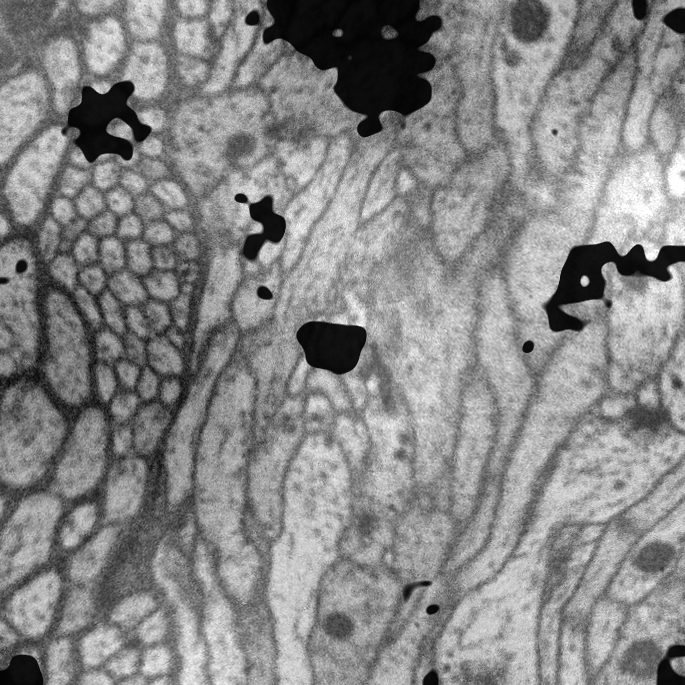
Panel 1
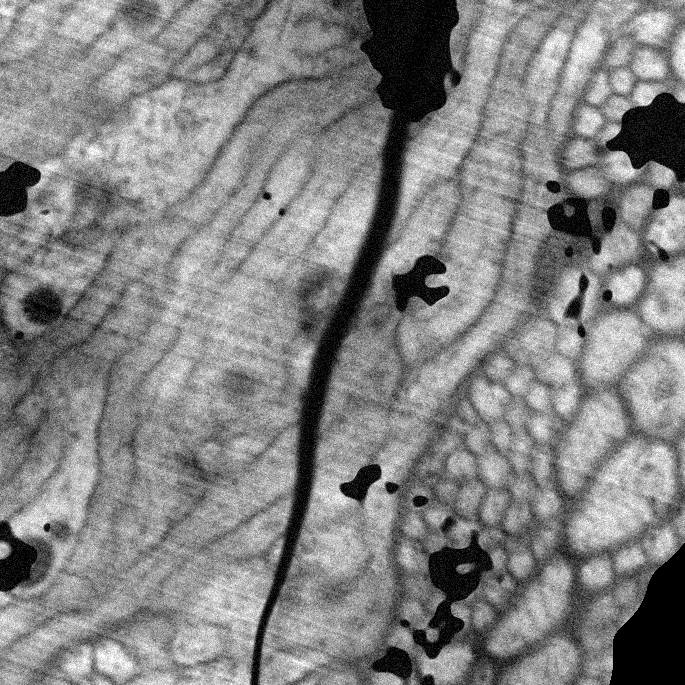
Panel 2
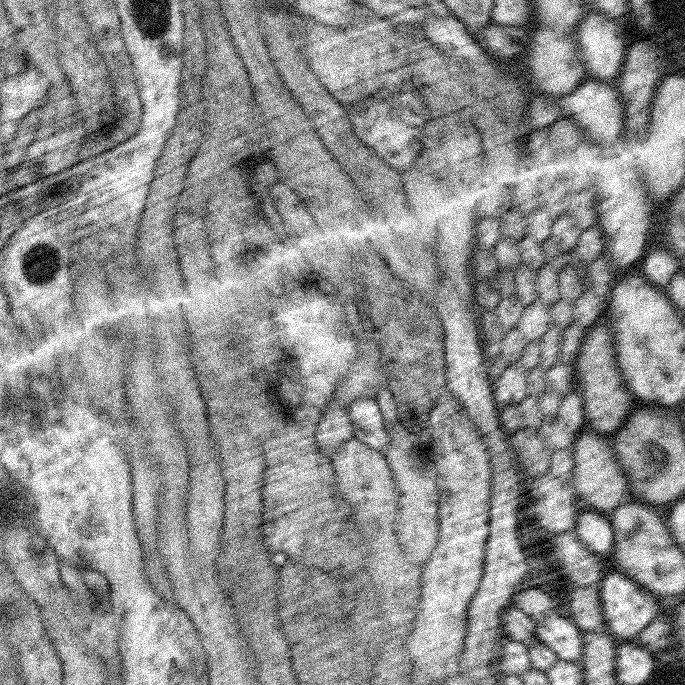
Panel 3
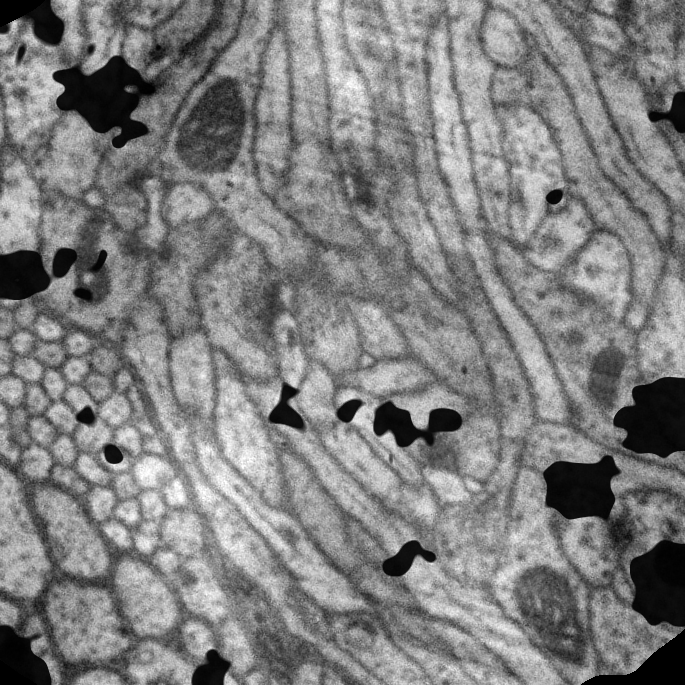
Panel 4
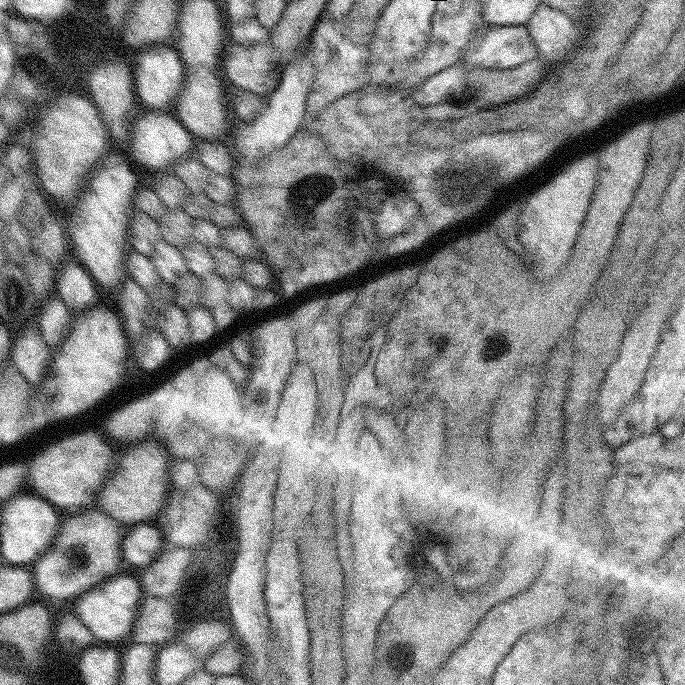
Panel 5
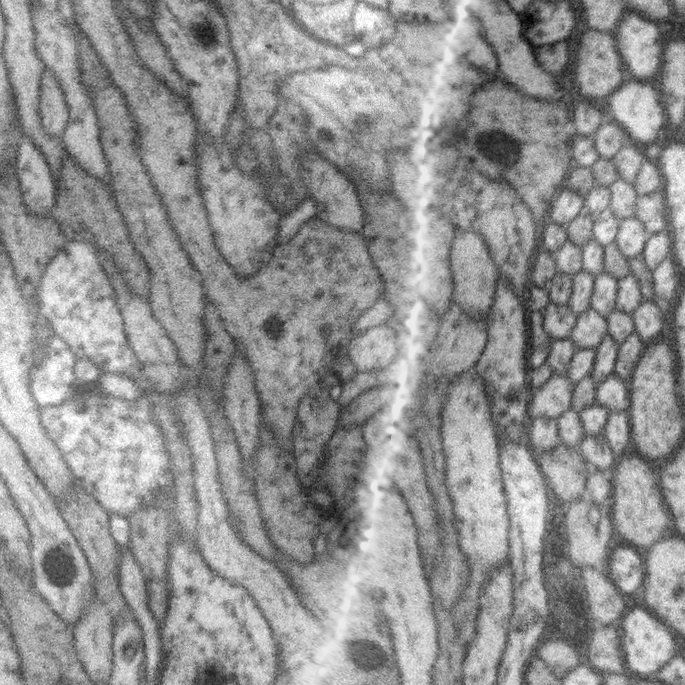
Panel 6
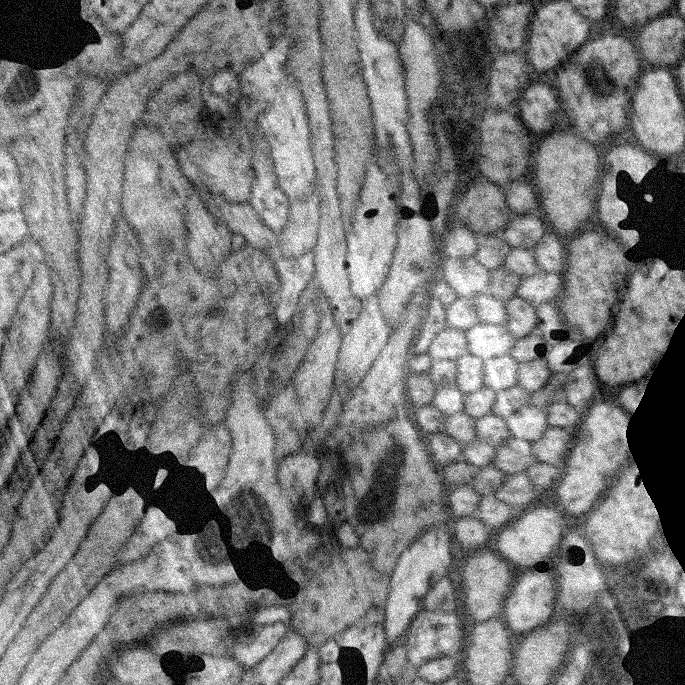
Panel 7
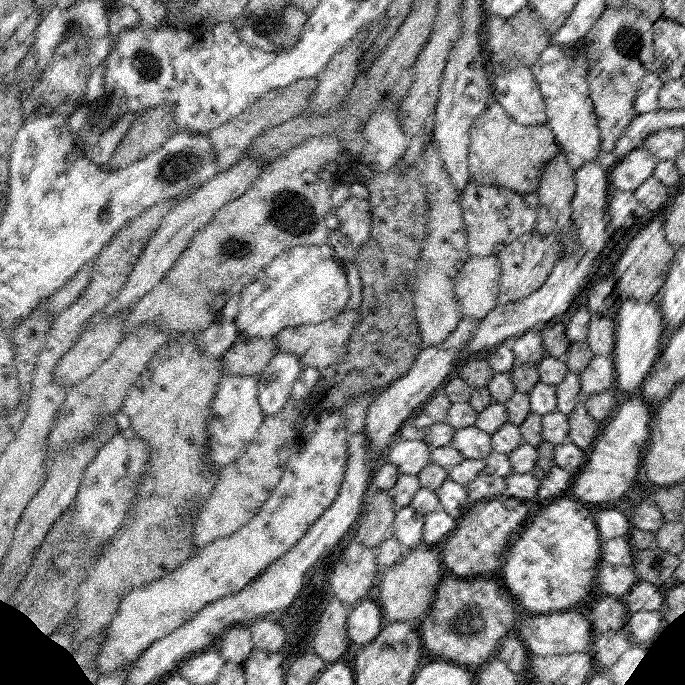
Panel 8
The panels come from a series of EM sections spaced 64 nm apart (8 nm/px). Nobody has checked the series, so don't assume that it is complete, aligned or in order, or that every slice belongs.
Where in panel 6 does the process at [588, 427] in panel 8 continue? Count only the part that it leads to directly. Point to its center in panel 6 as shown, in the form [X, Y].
[650, 210]

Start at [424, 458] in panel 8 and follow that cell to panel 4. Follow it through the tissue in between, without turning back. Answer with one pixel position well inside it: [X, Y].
[152, 472]

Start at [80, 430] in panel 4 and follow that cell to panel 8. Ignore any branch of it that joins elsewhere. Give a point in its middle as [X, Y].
[472, 443]

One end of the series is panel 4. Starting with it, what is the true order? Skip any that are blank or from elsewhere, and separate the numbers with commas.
4, 7, 5, 6, 1, 2, 3, 8

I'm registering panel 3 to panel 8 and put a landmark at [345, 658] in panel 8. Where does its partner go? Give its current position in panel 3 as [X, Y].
[606, 572]

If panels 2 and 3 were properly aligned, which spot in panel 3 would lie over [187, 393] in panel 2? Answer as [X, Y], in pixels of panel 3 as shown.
[217, 232]

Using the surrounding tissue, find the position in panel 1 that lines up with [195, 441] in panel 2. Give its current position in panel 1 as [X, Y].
[413, 186]

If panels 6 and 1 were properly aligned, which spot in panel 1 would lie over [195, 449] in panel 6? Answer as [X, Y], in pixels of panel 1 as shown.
[528, 468]

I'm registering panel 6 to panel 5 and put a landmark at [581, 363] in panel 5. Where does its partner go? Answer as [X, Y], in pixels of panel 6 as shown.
[192, 327]

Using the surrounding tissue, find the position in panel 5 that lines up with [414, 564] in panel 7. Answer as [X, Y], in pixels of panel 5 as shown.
[269, 136]

